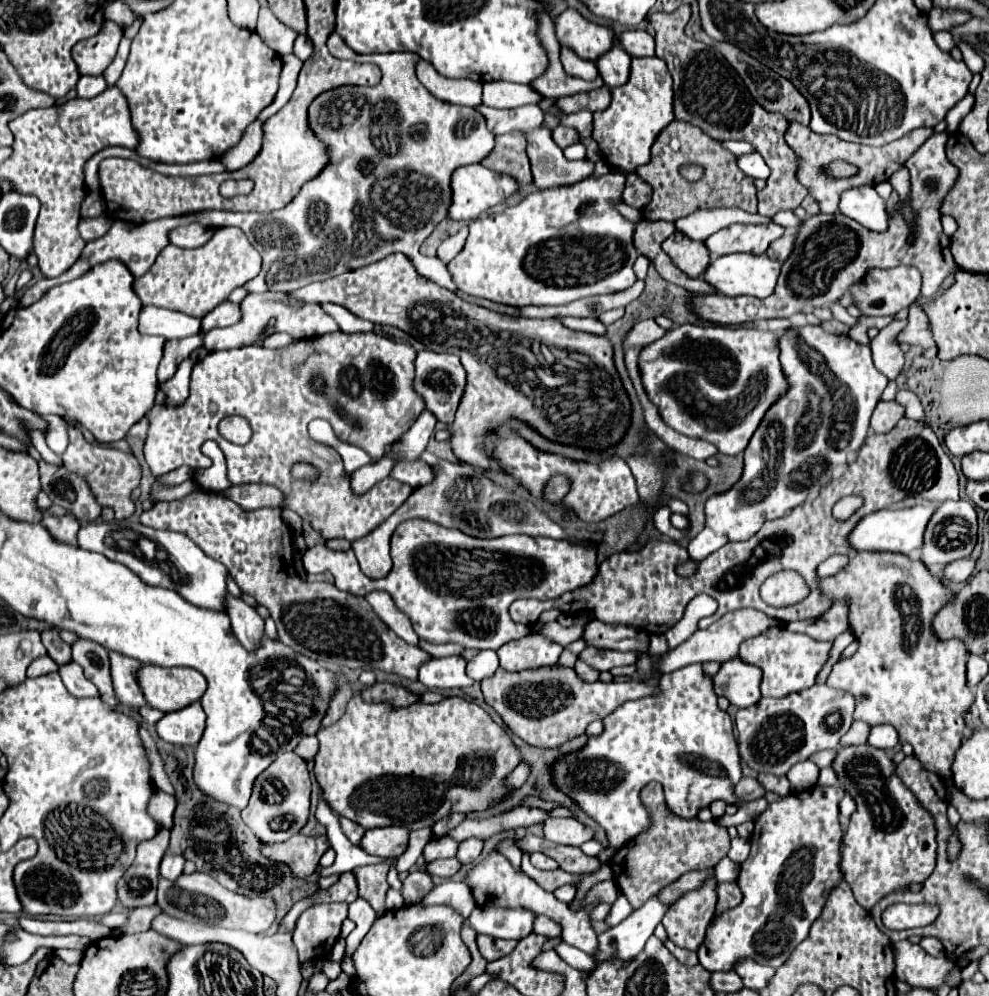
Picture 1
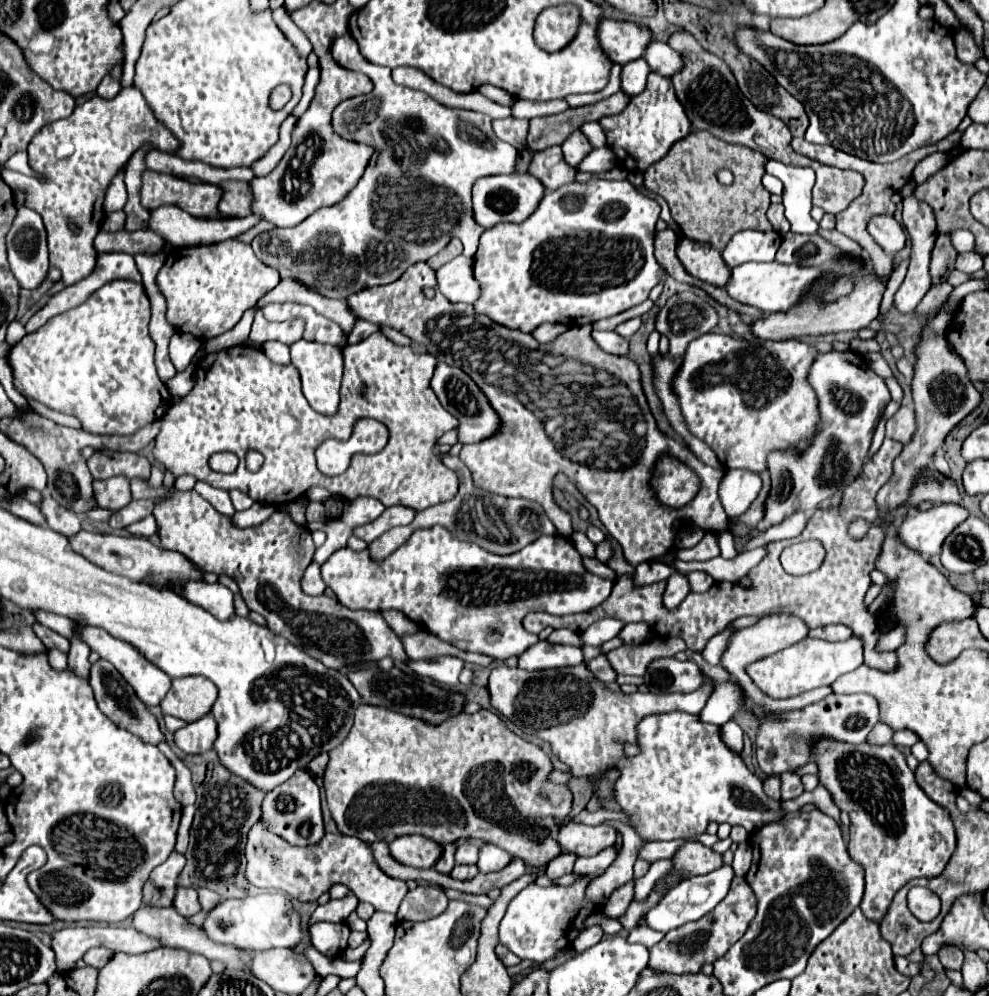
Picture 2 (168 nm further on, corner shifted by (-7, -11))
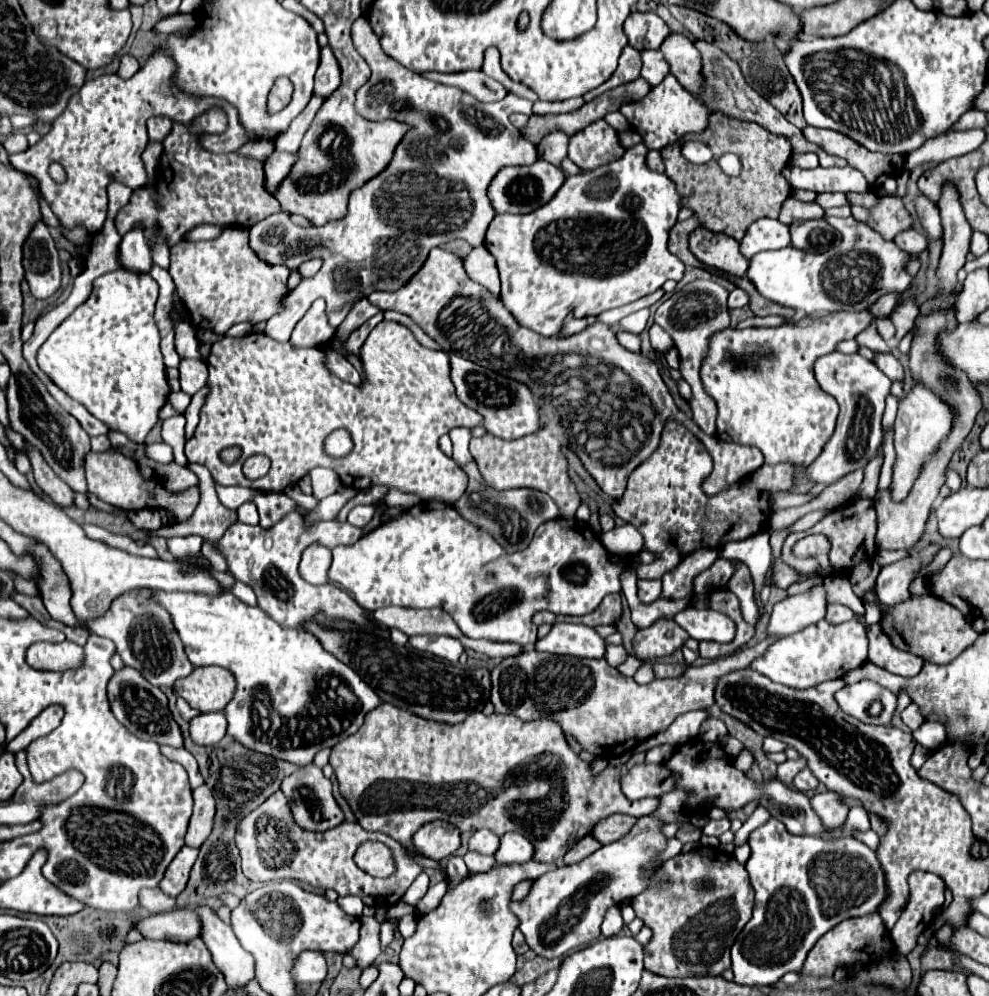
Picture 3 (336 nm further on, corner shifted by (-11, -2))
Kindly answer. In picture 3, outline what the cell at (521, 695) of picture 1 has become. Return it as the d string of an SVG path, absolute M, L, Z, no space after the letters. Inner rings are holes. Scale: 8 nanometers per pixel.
M764 639L752 649L740 650L728 657L712 661L701 667L688 667L684 675L676 679L654 679L648 685L638 685L632 677L624 677L618 669L610 667L604 659L580 659L580 657L560 657L560 655L546 655L538 651L520 653L514 657L506 657L492 669L492 691L490 701L496 709L496 713L512 713L522 721L536 721L540 717L548 717L556 721L564 733L572 735L584 751L590 751L592 755L600 759L618 759L618 755L626 755L632 751L632 745L658 735L668 729L668 725L682 713L696 711L696 709L708 709L714 705L714 679L718 675L730 673L730 671L745 669L754 661L754 657L762 655L762 651L776 639Z

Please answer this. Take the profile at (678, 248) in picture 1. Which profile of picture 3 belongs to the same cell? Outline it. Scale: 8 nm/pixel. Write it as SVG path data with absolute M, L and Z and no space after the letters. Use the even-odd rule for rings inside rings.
M704 227L694 229L690 233L690 251L700 263L718 269L722 273L734 277L742 277L746 273L748 259L744 259L736 249L736 239L724 233L718 235Z

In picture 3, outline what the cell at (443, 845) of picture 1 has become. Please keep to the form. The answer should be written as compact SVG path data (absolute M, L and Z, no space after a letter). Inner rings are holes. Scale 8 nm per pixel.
M480 829L476 831L470 841L468 841L468 849L470 851L478 851L480 855L494 855L494 851L498 849L498 835L494 835L492 831L486 831L486 829Z

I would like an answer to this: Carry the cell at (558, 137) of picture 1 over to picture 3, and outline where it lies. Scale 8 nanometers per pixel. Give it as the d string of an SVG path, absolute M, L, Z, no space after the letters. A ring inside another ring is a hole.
M594 121L570 137L568 157L584 171L618 161L624 153L616 131L606 121Z

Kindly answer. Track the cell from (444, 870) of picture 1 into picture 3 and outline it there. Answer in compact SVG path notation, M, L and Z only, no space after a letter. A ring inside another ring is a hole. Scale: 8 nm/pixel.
M468 851L468 853L464 855L464 861L466 861L470 873L488 871L488 869L492 869L492 865L494 865L494 859L492 859L490 855L478 855L478 853L472 853L472 851Z

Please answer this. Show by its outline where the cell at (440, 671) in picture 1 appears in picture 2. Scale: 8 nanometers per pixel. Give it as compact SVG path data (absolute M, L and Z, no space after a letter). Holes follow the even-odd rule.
M440 656L434 660L408 660L406 664L416 674L428 676L444 688L458 686L458 676L460 676L460 670L464 666L464 662L454 658L454 656Z

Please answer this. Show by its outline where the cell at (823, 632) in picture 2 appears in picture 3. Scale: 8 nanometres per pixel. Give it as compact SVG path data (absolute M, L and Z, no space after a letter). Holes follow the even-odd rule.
M828 605L828 611L826 611L826 621L828 623L834 623L834 625L840 625L840 623L846 623L854 617L852 609L844 607L844 605Z

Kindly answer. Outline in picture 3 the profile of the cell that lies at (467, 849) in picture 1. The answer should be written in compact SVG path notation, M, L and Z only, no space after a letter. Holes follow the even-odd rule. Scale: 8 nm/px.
M506 833L500 837L500 847L494 853L498 865L512 865L512 863L526 863L532 859L534 847L532 843L520 833Z

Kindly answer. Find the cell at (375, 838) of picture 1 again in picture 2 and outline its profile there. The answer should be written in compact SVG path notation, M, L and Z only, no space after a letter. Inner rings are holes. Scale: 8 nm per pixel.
M414 834L414 836L400 836L390 844L390 850L392 850L392 856L406 866L432 868L436 860L442 856L444 846Z

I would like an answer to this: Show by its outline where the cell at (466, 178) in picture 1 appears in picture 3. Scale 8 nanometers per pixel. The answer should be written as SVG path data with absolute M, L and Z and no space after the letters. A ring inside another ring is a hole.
M538 159L536 163L526 167L502 167L488 187L488 197L496 213L508 213L508 211L530 213L542 207L544 203L548 203L554 197L554 193L560 189L562 181L564 181L564 171L560 167L554 167L544 159ZM524 177L526 177L526 185L524 185Z

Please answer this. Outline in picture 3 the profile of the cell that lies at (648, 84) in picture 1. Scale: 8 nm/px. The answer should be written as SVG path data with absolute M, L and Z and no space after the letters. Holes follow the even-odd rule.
M668 73L660 85L652 87L644 99L622 105L620 113L626 117L630 127L642 135L642 143L648 149L662 149L674 141L680 141L686 133L704 131L710 115L706 107L702 107L702 103L690 91L686 91L672 73Z

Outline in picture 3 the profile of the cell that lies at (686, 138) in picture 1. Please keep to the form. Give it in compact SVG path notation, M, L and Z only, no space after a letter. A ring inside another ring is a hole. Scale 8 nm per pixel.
M712 113L710 123L702 133L694 133L696 141L702 141L708 145L714 153L714 159L696 165L690 163L682 155L682 141L666 145L660 155L666 165L666 175L674 179L678 195L680 195L680 205L692 209L692 213L698 217L700 225L714 231L714 233L724 233L734 239L742 239L746 227L762 217L776 219L780 213L780 205L784 199L790 195L790 185L778 171L786 165L790 157L790 143L782 137L776 137L768 133L766 129L754 125L754 123L742 123L738 119L726 119L722 113ZM724 153L736 153L742 161L742 173L738 177L726 177L716 159Z

